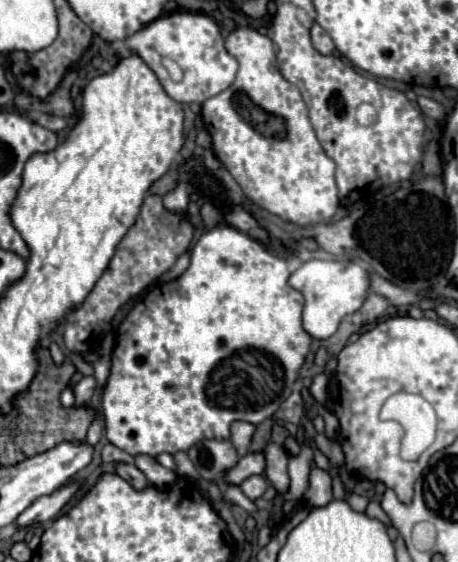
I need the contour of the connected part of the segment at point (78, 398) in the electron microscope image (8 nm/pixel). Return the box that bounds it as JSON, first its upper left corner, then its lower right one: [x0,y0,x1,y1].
[73,377,97,407]

